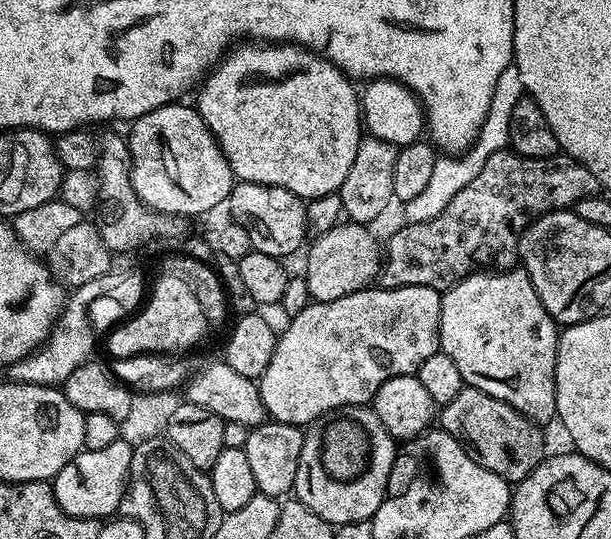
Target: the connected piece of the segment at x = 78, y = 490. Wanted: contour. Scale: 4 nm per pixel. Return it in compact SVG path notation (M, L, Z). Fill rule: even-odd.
M118 438L101 450L78 452L68 464L61 466L53 481L55 497L61 510L86 520L114 517L122 509L129 487L132 451L130 443L127 445L123 438Z

